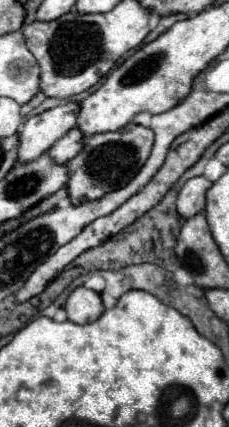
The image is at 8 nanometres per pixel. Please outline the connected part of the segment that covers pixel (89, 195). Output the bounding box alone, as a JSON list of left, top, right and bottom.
[68,126,154,204]

